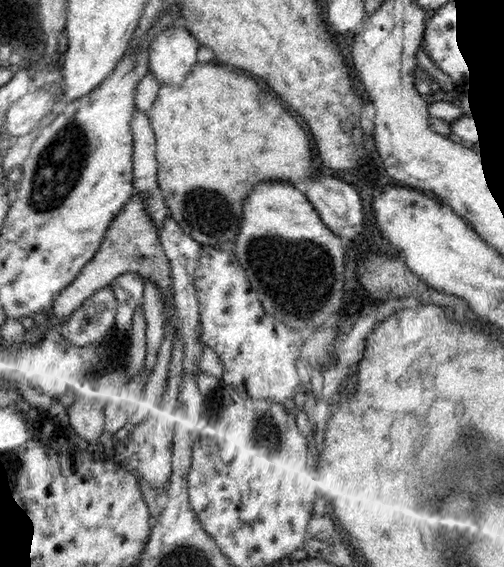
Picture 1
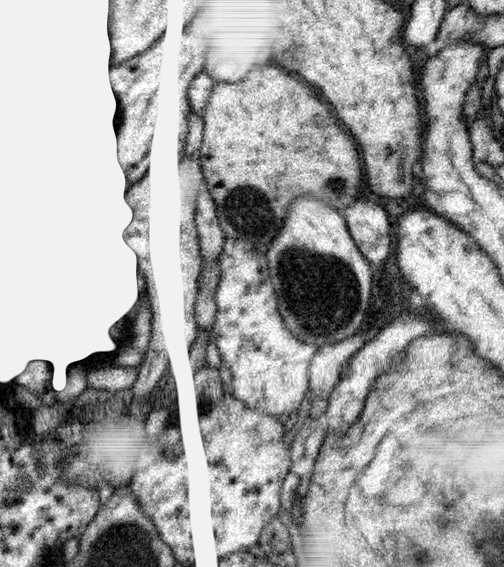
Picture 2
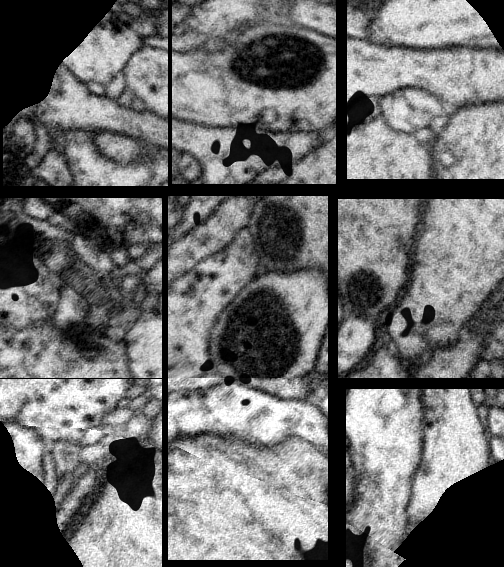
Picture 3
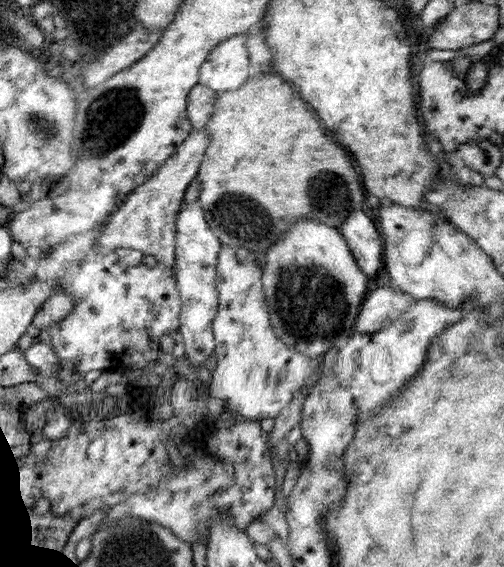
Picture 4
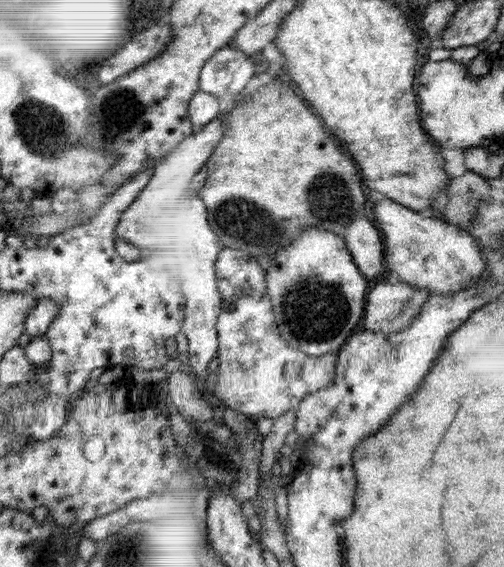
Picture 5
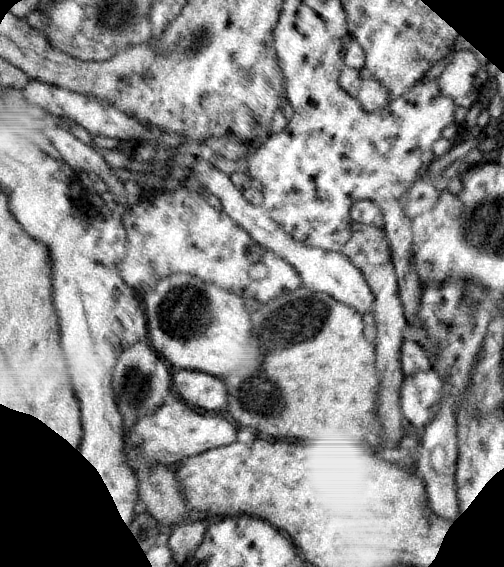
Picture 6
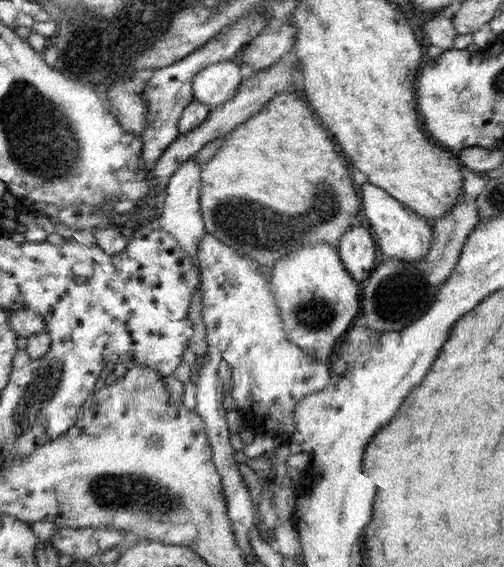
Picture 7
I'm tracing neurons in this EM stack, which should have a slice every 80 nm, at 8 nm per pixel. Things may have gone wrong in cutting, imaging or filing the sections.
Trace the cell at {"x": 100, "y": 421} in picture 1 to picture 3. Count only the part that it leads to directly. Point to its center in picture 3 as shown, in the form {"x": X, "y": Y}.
{"x": 53, "y": 170}

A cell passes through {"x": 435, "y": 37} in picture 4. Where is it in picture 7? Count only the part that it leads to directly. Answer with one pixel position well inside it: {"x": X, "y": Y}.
{"x": 480, "y": 8}

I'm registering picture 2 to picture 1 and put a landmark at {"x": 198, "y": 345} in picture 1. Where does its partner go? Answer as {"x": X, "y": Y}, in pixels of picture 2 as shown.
{"x": 203, "y": 337}

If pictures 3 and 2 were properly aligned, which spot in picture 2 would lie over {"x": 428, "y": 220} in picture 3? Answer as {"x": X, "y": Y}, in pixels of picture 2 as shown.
{"x": 327, "y": 97}

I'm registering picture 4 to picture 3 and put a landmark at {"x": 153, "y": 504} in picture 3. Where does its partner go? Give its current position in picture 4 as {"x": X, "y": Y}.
{"x": 358, "y": 497}

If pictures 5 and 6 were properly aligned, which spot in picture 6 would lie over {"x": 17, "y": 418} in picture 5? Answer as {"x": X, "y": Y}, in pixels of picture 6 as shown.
{"x": 307, "y": 18}

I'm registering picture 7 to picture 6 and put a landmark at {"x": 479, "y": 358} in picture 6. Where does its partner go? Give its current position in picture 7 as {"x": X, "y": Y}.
{"x": 150, "y": 58}

